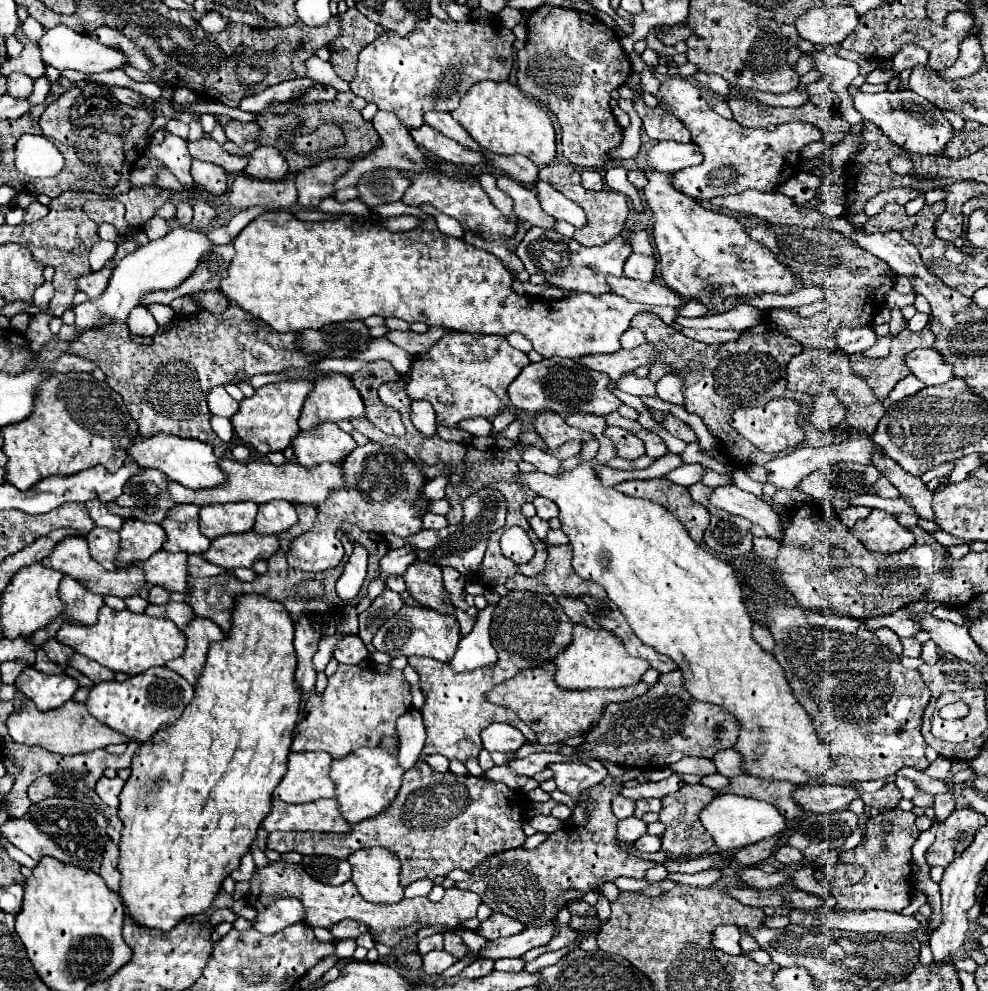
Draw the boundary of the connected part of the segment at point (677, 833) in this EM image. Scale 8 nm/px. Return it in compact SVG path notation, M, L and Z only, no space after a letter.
M696 783L696 785L684 785L680 791L670 793L662 799L662 809L660 809L660 821L666 825L666 833L662 835L662 849L668 851L672 859L676 857L688 857L688 855L702 855L712 847L712 837L708 837L708 831L700 825L698 813L716 797L716 791Z

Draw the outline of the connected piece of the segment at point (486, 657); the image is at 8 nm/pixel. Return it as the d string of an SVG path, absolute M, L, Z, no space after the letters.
M486 607L480 611L478 621L470 635L462 637L458 643L458 651L450 661L450 667L456 671L474 671L480 667L490 667L496 663L496 649L492 647L490 637L490 621L494 607Z

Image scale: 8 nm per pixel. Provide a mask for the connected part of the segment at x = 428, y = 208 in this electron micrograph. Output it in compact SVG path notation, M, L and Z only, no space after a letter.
M420 205L420 209L422 209L426 215L432 215L432 217L436 219L436 225L438 225L438 229L440 229L444 235L458 237L458 239L464 237L464 229L462 229L462 225L460 225L456 219L452 219L452 217L448 217L448 215L442 215L442 213L436 211L432 205Z

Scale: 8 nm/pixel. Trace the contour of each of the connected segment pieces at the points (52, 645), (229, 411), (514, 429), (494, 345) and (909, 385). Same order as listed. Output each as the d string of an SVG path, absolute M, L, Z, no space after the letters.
M48 639L48 641L44 641L44 643L42 643L42 649L44 649L46 655L50 657L50 661L54 661L54 663L58 663L58 665L64 665L64 667L66 667L68 655L74 653L72 647L62 645L58 639Z
M216 387L212 389L212 393L208 395L208 407L212 415L218 417L232 417L238 411L238 401L234 401L224 387Z
M517 419L515 420L511 425L506 427L502 433L494 435L493 433L490 433L490 436L494 437L494 439L497 438L508 438L513 441L518 441L519 435L523 430L523 425L521 420Z
M450 331L430 351L414 357L406 393L412 401L430 401L438 423L458 429L464 419L494 417L510 407L506 389L528 363L528 355L510 347L500 335Z
M908 375L908 377L904 377L902 381L898 381L898 385L892 389L890 401L900 401L900 399L904 399L904 397L908 397L908 395L918 393L918 391L924 389L924 387L926 387L926 385L924 385L922 381L918 381L916 377Z

